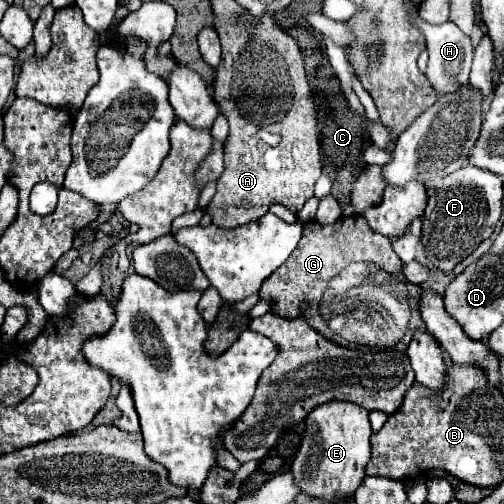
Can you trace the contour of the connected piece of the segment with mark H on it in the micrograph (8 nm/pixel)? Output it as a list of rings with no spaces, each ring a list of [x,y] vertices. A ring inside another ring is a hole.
[[[415,18],[415,24],[419,30],[423,30],[425,40],[427,40],[427,52],[429,52],[429,66],[427,66],[427,78],[435,86],[439,94],[453,92],[461,84],[469,82],[469,70],[471,70],[471,60],[473,60],[473,44],[471,38],[453,22],[445,22],[439,26],[427,24],[421,18]]]

